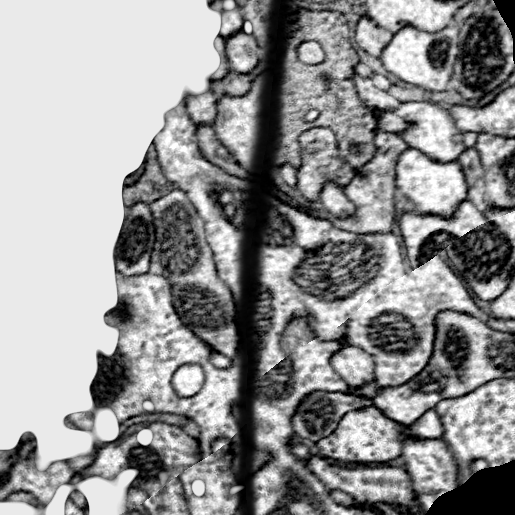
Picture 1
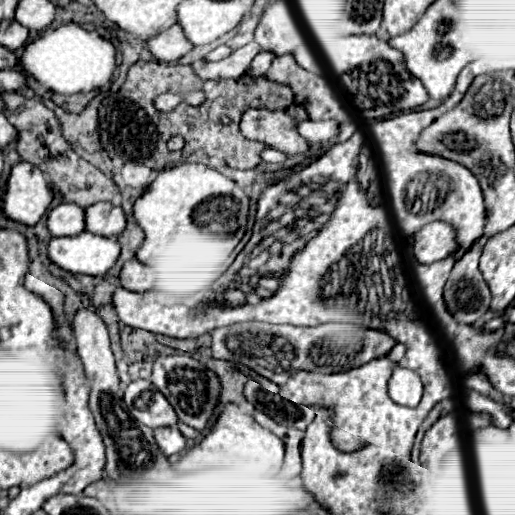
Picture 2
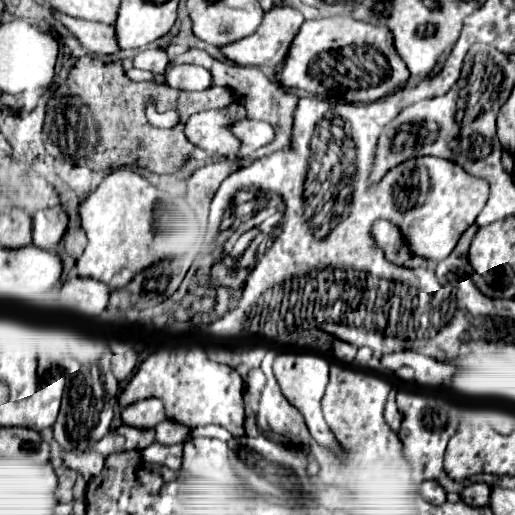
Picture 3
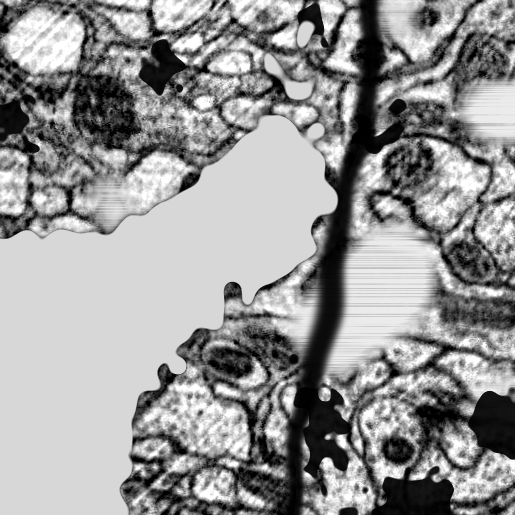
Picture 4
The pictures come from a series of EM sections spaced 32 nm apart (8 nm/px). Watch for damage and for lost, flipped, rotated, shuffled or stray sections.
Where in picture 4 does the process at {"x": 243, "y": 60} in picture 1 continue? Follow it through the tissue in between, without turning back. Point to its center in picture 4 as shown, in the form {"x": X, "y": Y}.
{"x": 86, "y": 200}

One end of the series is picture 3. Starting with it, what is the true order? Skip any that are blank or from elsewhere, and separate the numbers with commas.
3, 4, 2, 1

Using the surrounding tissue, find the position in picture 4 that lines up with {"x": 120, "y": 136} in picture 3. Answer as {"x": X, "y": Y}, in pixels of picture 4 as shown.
{"x": 151, "y": 118}

